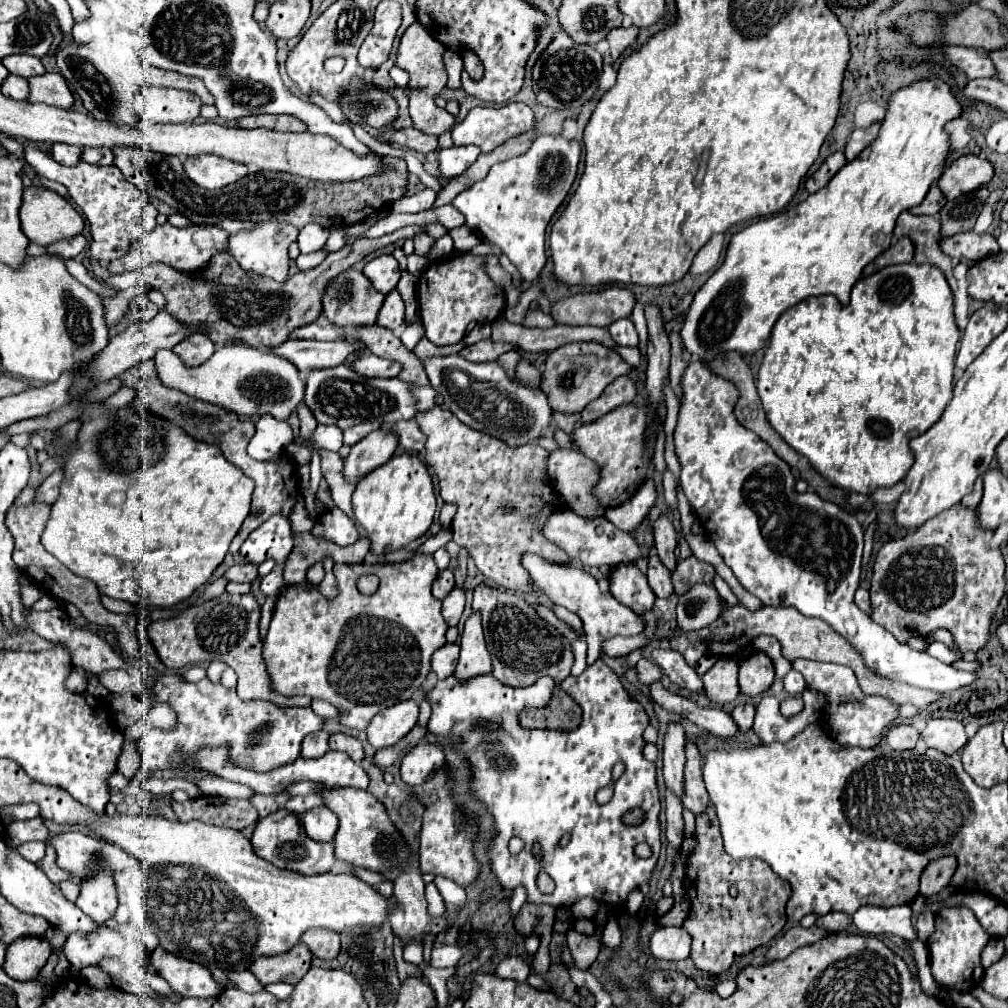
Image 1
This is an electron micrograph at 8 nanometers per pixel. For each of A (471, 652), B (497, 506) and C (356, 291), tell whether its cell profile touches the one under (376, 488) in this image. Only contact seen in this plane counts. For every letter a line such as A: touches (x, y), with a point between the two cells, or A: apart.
A: apart
B: touches (429, 469)
C: apart

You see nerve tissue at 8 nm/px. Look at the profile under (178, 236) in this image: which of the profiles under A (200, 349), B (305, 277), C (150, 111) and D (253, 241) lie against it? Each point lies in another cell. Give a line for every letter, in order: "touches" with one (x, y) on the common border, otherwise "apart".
A: apart
B: touches (169, 266)
C: apart
D: touches (226, 240)

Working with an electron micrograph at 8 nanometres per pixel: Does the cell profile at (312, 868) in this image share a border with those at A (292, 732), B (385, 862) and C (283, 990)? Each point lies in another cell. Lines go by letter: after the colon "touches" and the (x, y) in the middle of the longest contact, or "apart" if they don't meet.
A: apart
B: touches (333, 851)
C: apart

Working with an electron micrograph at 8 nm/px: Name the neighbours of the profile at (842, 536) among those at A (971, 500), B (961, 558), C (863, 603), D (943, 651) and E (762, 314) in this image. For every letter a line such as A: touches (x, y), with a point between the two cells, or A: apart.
A: apart
B: touches (885, 629)
C: touches (856, 603)
D: touches (937, 658)
E: touches (699, 360)

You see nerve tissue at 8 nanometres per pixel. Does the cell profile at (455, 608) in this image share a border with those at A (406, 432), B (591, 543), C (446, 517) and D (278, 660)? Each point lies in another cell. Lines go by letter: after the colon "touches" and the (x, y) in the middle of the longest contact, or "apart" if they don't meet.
A: apart
B: apart
C: apart
D: touches (443, 616)

